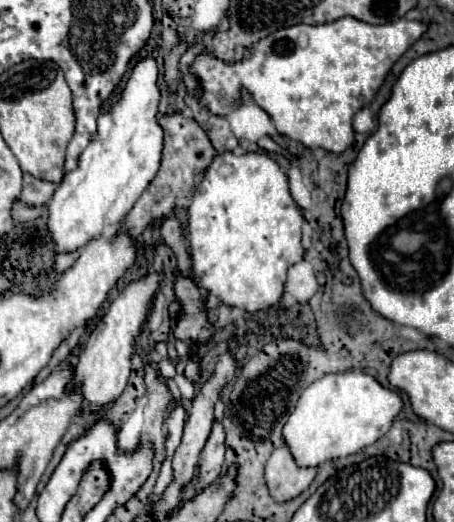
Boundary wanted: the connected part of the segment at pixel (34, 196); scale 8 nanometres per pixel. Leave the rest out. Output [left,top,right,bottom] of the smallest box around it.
[22,175,56,207]

